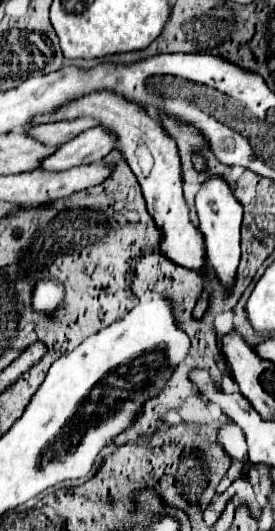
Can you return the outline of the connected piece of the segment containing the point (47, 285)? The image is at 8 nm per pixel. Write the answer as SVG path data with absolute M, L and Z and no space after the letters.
M41 280L33 290L33 308L37 312L53 312L63 300L63 286L57 280Z

